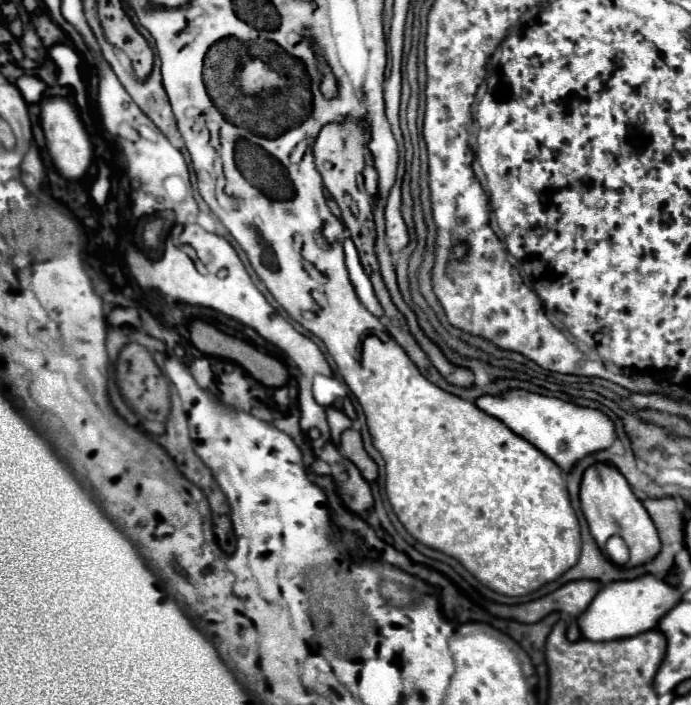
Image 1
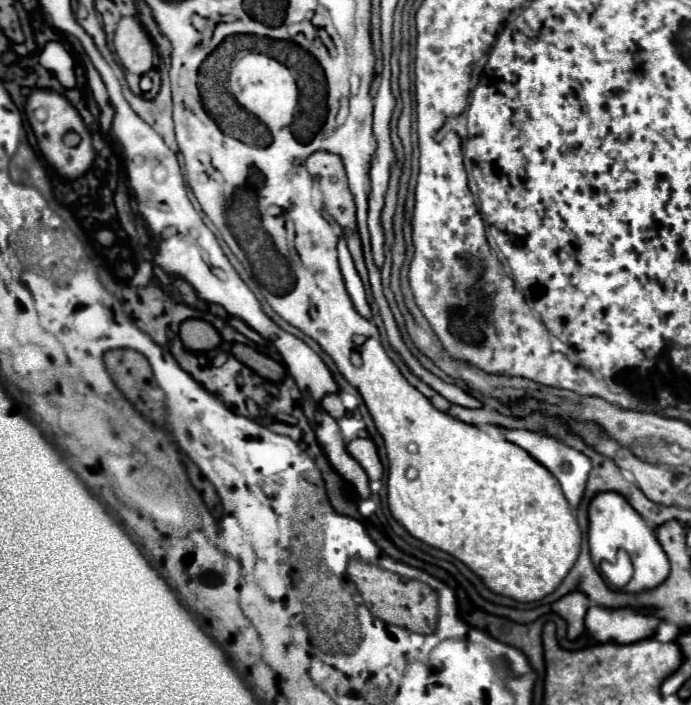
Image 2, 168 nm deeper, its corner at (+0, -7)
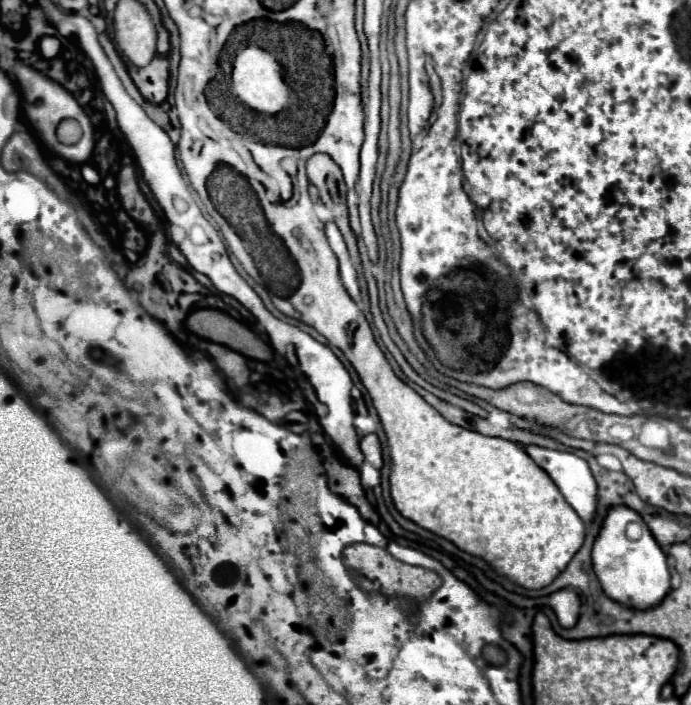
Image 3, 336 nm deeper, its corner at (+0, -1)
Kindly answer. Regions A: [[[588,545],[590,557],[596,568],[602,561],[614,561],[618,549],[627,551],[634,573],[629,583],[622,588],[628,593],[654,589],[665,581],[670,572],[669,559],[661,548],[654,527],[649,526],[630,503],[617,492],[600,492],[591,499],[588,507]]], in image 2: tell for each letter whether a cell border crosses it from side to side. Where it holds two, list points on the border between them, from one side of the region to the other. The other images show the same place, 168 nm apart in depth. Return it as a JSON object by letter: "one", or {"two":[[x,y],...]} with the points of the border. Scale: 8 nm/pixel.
{"A":"one"}

